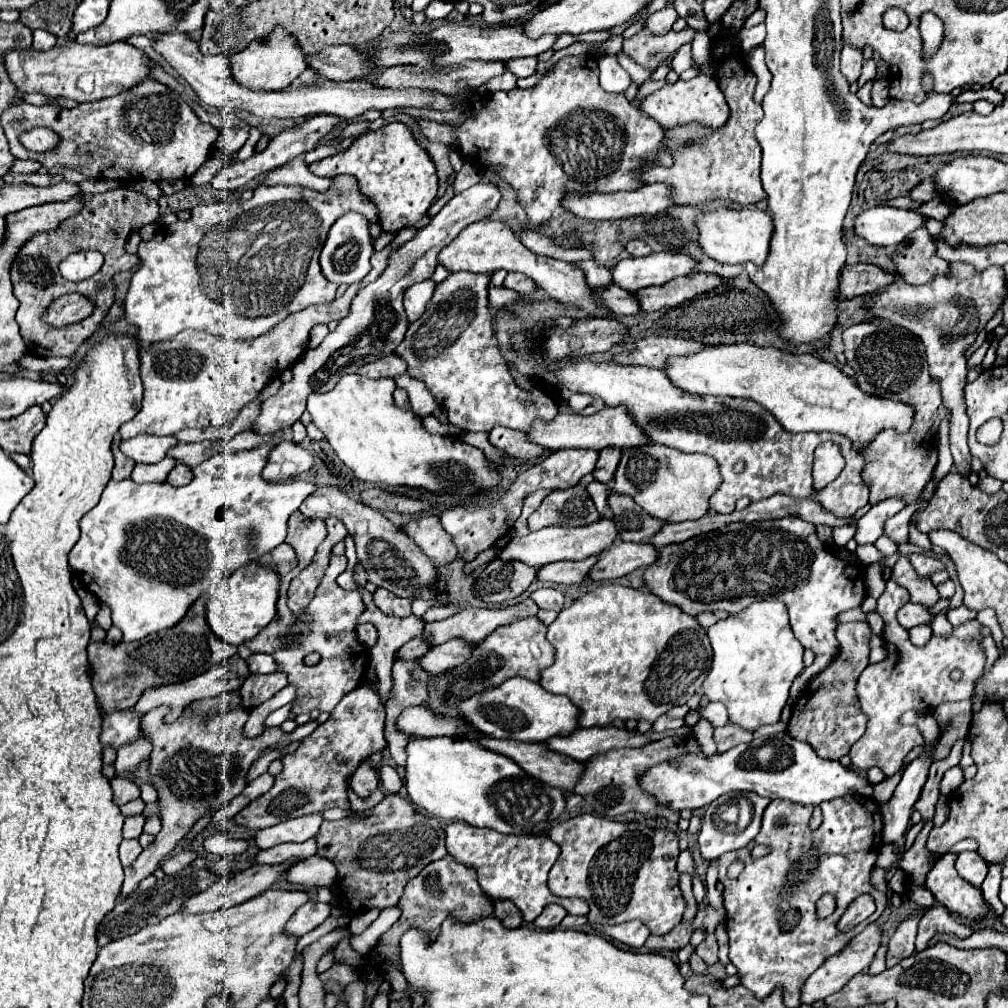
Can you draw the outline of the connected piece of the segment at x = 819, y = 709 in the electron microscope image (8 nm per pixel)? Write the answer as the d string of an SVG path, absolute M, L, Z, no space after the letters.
M847 622L839 624L837 628L837 640L841 644L841 650L833 664L815 676L801 698L793 706L793 714L789 720L787 734L795 740L809 742L811 748L817 752L819 758L839 760L849 752L849 748L863 736L867 718L859 710L859 700L855 694L855 684L859 674L869 664L869 640L871 640L871 628L865 622Z

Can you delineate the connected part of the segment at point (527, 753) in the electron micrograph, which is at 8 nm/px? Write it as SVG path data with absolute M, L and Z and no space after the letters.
M491 736L479 738L479 744L491 752L503 754L517 762L529 776L555 786L563 788L567 792L573 790L577 784L577 778L581 776L583 764L567 758L565 754L553 752L547 748L547 744L539 742L511 742L511 740L497 740Z

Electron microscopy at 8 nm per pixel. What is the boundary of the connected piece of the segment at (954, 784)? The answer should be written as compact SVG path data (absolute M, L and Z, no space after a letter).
M955 766L955 768L951 768L949 772L945 772L945 776L943 776L943 780L941 780L941 794L945 794L945 796L949 796L953 790L957 790L959 788L959 784L963 782L963 770L959 768L959 766Z

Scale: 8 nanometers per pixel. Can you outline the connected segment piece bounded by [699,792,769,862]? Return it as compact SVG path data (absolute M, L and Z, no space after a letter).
M751 792L743 794L753 806L751 824L745 830L733 830L733 824L727 824L727 822L721 820L721 812L719 810L729 806L733 796L735 794L721 796L719 800L711 802L705 808L703 824L701 824L701 830L699 830L699 848L701 848L701 856L707 862L715 860L717 856L721 856L725 852L739 850L739 848L747 846L757 836L757 832L761 828L761 816L763 816L763 810L767 808L769 800L767 798L759 798L757 794L751 794Z

